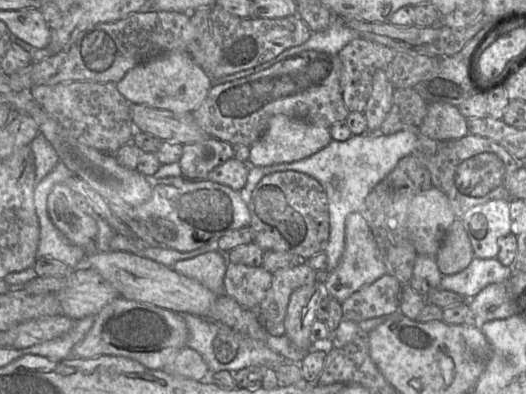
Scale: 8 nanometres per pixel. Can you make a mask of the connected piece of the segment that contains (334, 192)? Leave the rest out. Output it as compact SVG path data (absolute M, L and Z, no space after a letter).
M399 131L392 135L365 133L351 136L347 141L332 140L327 146L304 159L270 166L248 166L248 177L245 187L239 191L243 201L248 205L251 194L266 175L283 171L304 173L316 179L324 188L329 207L330 237L325 253L328 258L328 269L334 269L345 247L345 221L350 213L360 213L366 197L371 190L383 180L397 165L400 159L411 155L418 135L409 131Z

